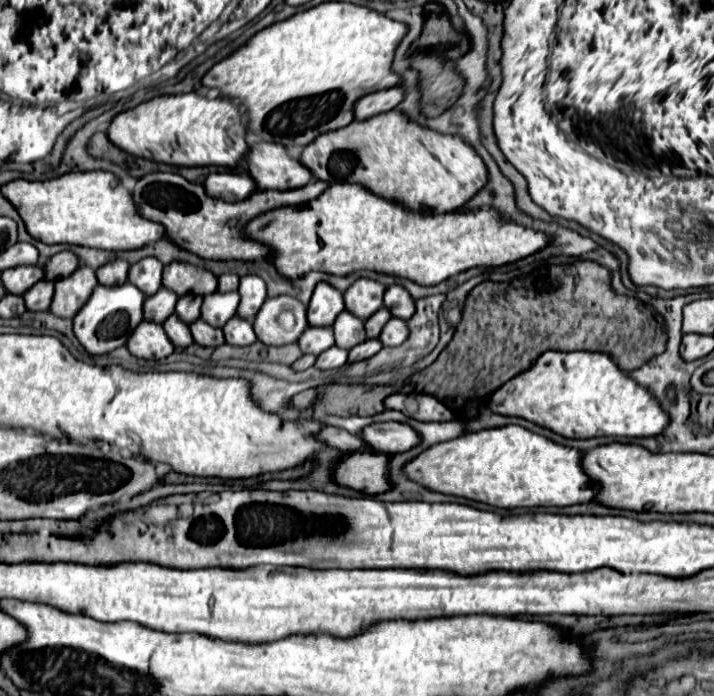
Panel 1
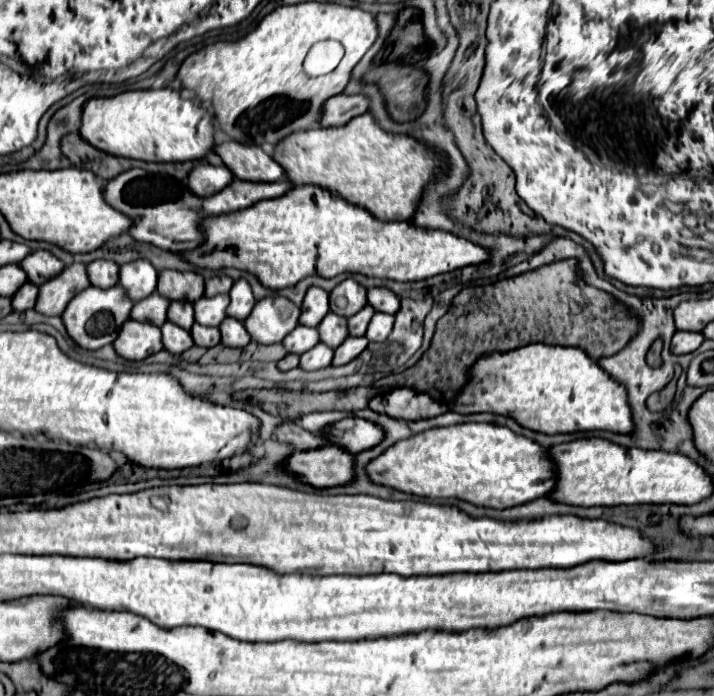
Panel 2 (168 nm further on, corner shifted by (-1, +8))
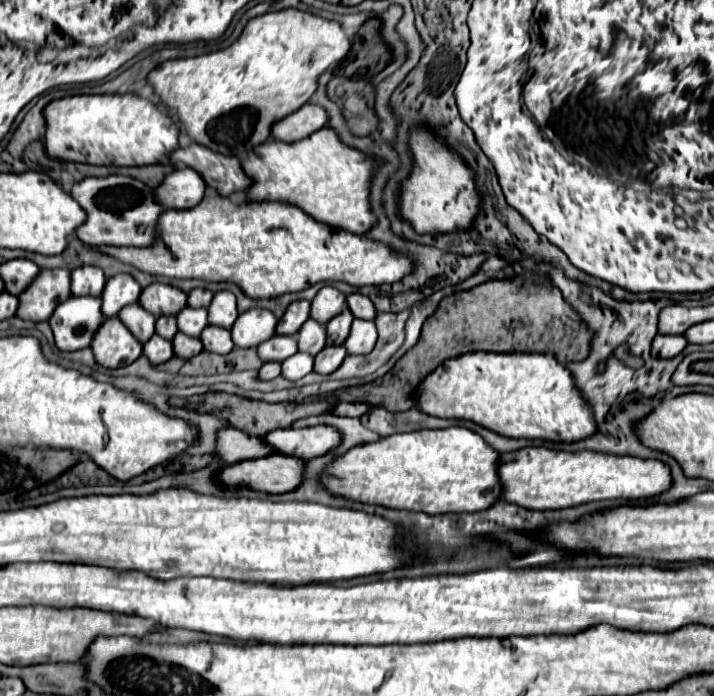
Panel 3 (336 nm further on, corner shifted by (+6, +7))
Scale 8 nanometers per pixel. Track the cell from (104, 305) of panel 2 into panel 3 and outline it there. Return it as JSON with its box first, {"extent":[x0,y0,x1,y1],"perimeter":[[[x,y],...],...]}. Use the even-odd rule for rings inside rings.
{"extent":[49,297,101,351],"perimeter":[[[69,297],[69,301],[63,301],[49,319],[55,347],[61,351],[89,347],[101,323],[101,299],[95,297]]]}

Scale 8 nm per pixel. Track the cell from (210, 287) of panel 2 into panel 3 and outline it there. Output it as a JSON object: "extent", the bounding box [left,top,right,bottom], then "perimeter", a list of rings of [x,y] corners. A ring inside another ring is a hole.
{"extent":[187,289,213,307],"perimeter":[[[193,289],[189,295],[187,295],[187,305],[189,307],[207,307],[213,299],[213,293],[207,291],[207,289]]]}

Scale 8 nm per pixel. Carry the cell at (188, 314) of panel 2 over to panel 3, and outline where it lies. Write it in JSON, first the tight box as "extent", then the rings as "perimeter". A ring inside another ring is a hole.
{"extent":[155,315,177,341],"perimeter":[[[163,315],[163,317],[159,317],[157,323],[155,323],[155,333],[161,335],[161,337],[165,337],[167,341],[171,341],[171,339],[175,337],[175,333],[177,333],[175,317],[173,317],[173,315]]]}

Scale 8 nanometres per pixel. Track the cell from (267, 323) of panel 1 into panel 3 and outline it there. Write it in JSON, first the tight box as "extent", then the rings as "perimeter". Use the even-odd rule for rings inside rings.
{"extent":[231,309,277,347],"perimeter":[[[249,309],[237,317],[231,327],[235,347],[257,347],[275,335],[277,317],[267,309]]]}

